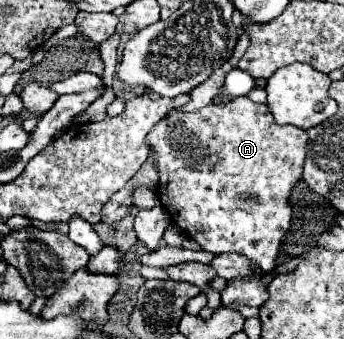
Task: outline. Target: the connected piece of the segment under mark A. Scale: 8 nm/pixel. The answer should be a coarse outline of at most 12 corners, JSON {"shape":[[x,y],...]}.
{"shape":[[249,97],[173,109],[147,145],[173,223],[243,253],[259,309],[307,131]]}

